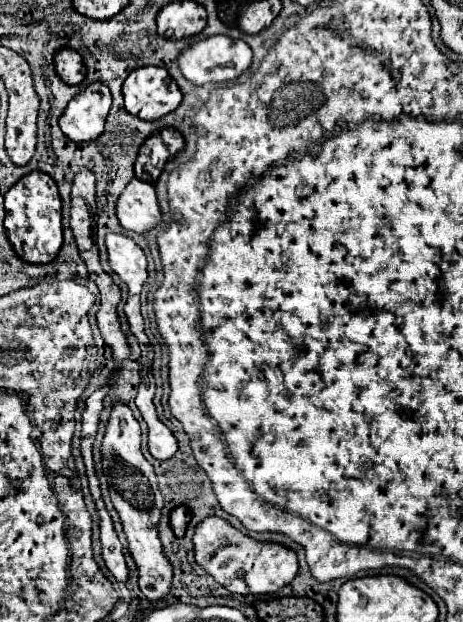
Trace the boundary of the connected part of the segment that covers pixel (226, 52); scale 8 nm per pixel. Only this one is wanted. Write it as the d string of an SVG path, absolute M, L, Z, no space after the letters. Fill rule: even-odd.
M219 34L185 48L179 56L179 70L191 84L197 84L197 86L209 84L209 82L219 84L219 82L231 82L239 78L245 70L249 70L251 60L253 60L253 50L243 40L233 40L229 36Z

